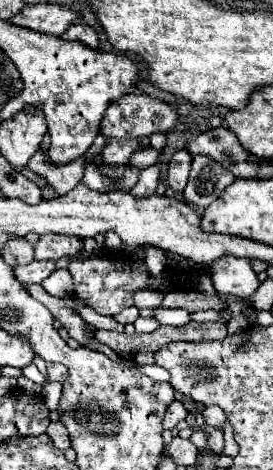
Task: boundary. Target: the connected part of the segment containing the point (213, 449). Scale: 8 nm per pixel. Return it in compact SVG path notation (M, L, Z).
M205 426L205 434L207 434L207 450L211 454L223 454L223 432Z

